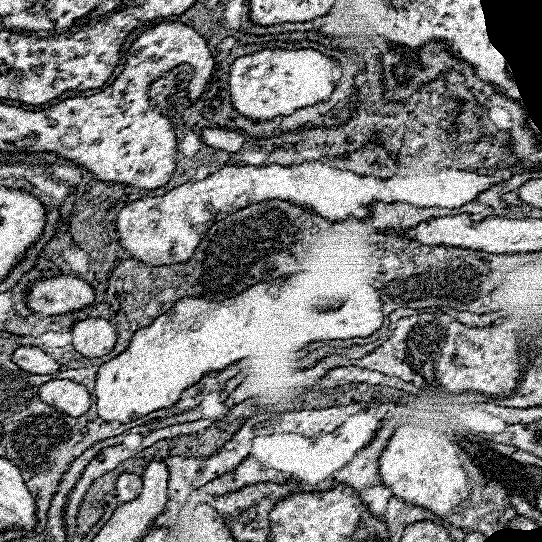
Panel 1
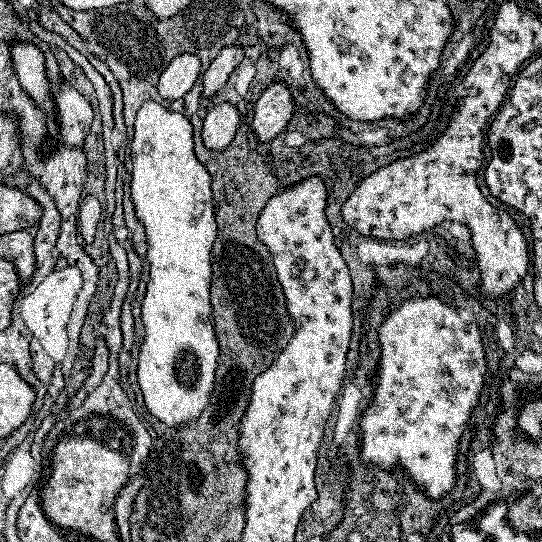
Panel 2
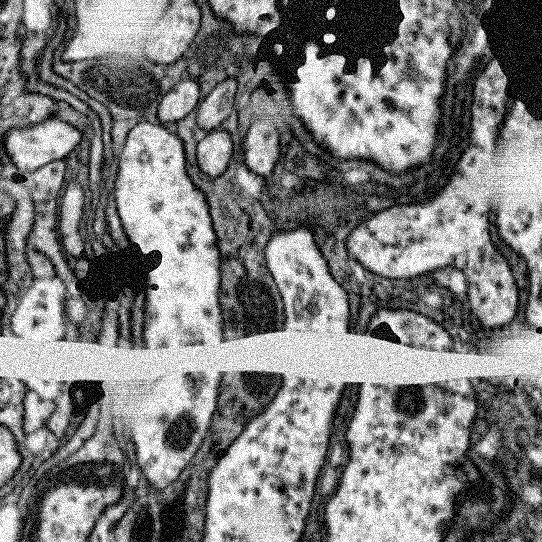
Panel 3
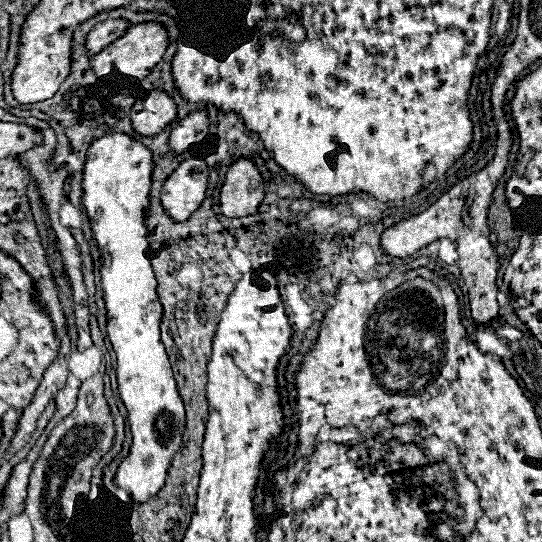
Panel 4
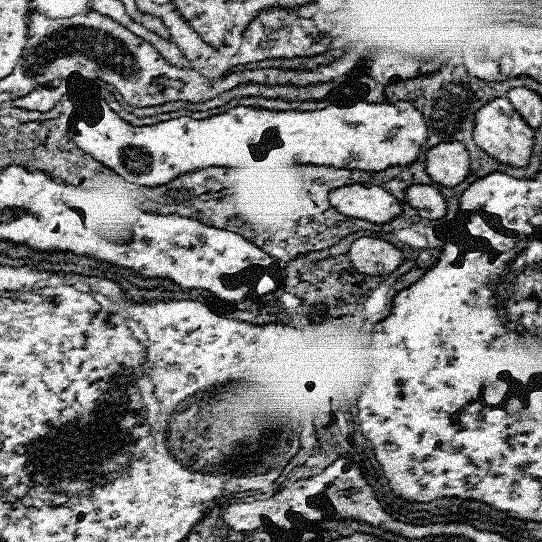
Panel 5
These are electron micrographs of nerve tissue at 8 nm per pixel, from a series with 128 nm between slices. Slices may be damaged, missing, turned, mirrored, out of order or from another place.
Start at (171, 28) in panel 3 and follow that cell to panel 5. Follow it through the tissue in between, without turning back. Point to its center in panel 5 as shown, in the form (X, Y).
(499, 131)

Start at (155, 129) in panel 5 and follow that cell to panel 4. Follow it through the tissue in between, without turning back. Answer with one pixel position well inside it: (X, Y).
(118, 172)

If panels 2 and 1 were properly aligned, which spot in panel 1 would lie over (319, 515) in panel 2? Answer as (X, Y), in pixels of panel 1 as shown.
(424, 148)

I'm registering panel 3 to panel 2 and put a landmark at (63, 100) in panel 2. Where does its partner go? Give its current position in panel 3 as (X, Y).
(63, 124)

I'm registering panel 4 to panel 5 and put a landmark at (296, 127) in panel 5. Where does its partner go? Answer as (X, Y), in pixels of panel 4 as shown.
(104, 265)

